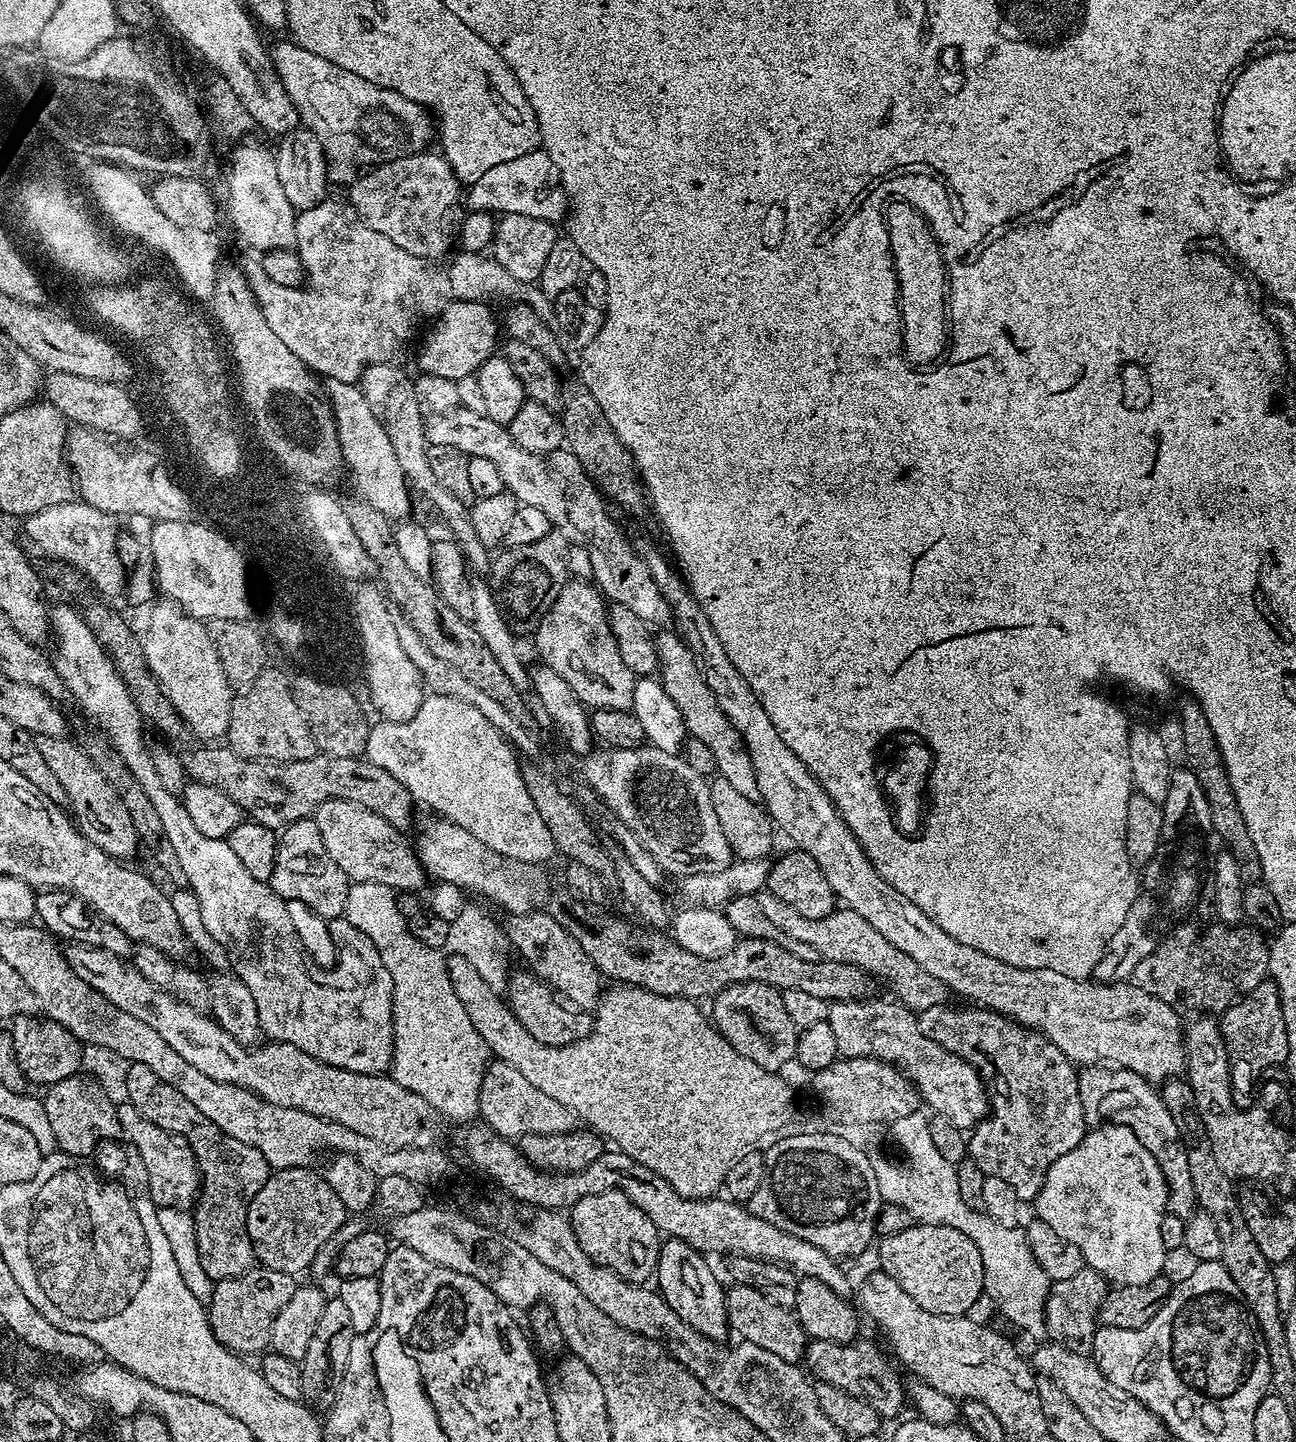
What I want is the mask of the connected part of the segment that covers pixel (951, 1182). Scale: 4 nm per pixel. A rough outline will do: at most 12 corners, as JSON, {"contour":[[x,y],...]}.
{"contour":[[929,1117],[890,1125],[908,1159],[872,1156],[881,1201],[962,1230],[984,1296],[1043,1337],[1050,1281],[1027,1231],[962,1202]]}

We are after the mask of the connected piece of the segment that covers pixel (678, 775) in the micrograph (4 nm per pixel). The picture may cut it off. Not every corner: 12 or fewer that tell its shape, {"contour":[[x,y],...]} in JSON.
{"contour":[[601,747],[583,783],[669,877],[734,853],[683,755]]}

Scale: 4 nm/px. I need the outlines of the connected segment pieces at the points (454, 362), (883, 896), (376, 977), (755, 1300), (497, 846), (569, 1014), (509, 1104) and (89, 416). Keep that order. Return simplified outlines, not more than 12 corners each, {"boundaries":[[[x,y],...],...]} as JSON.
{"boundaries":[[[453,299],[420,348],[419,371],[455,381],[497,355],[498,316]],[[638,551],[754,762],[773,825],[847,911],[949,993],[1077,1066],[1185,1071],[1177,1009],[1019,968],[879,876],[782,742],[669,557]],[[53,607],[68,695],[122,754],[269,1041],[392,1067],[394,982],[346,918],[336,969],[166,790],[126,682]],[[759,1288],[727,1289],[728,1324],[741,1341],[786,1362],[810,1337],[795,1311]],[[428,694],[366,758],[511,860],[550,830],[480,711]],[[513,971],[506,1002],[546,1046],[592,1033],[581,1011],[533,971]],[[493,1059],[480,1116],[500,1136],[571,1132],[578,1118]],[[48,372],[46,400],[120,442],[144,432],[127,387]]]}

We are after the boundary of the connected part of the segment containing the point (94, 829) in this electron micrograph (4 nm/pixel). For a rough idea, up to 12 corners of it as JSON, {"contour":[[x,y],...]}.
{"contour":[[67,735],[36,745],[81,834],[116,860],[141,847],[130,810]]}

